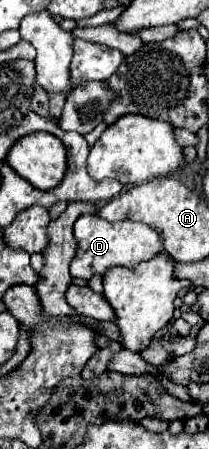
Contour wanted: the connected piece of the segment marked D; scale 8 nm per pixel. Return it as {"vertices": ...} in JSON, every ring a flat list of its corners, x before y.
{"vertices":[[100,215,78,217,74,223,74,239,76,239,78,251,70,265,70,273,72,277,82,277,86,281,94,275,104,275,110,267,116,267,116,265,134,269,138,263,150,261,154,255,162,251,160,235,148,225,136,223,136,221,110,223,110,221,104,221]]}

